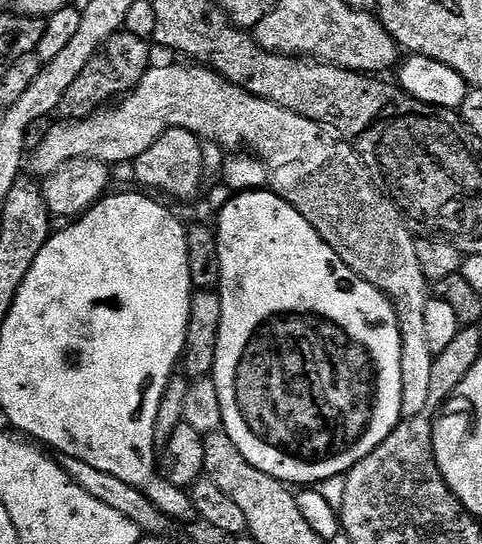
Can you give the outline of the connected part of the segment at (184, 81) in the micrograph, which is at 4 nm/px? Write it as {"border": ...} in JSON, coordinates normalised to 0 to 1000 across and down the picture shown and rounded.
{"border":[[[317,119],[299,136],[295,149],[286,149],[282,162],[239,193],[226,193],[174,219],[122,222],[110,233],[102,232],[93,239],[91,257],[64,279],[62,307],[66,300],[68,318],[98,325],[131,300],[156,292],[201,292],[205,300],[226,303],[272,301],[288,285],[303,281],[303,274],[311,274],[311,267],[320,267],[320,259],[340,241],[353,237],[386,237],[417,257],[448,261],[463,274],[512,274],[552,301],[554,342],[560,349],[585,362],[585,369],[610,377],[610,384],[618,384],[618,392],[627,392],[627,399],[651,414],[662,434],[730,502],[805,544],[822,563],[826,605],[834,619],[832,765],[840,770],[863,767],[876,759],[876,752],[884,752],[884,735],[892,730],[892,678],[900,654],[884,634],[878,581],[880,564],[892,548],[892,522],[880,511],[867,482],[863,439],[844,404],[786,346],[786,338],[774,333],[747,285],[720,261],[685,243],[683,235],[635,215],[618,215],[618,208],[602,208],[602,200],[585,200],[560,186],[510,171],[446,131],[413,119],[390,121],[398,123]]]}

